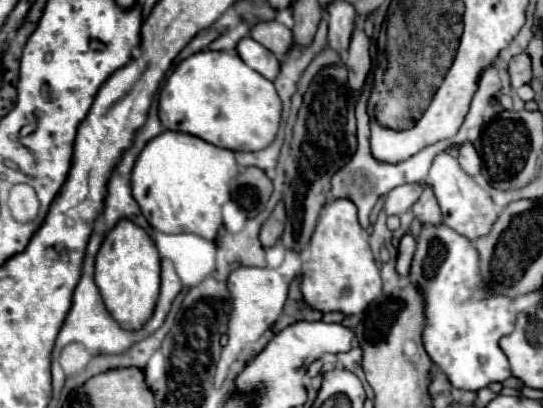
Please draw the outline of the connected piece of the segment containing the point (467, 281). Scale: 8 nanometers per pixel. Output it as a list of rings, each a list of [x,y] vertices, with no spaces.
[[[422,224],[410,266],[410,280],[426,300],[422,344],[432,364],[454,388],[476,392],[512,376],[508,358],[498,342],[502,336],[512,334],[518,308],[514,298],[496,294],[482,280],[480,254],[472,240],[446,224]]]

